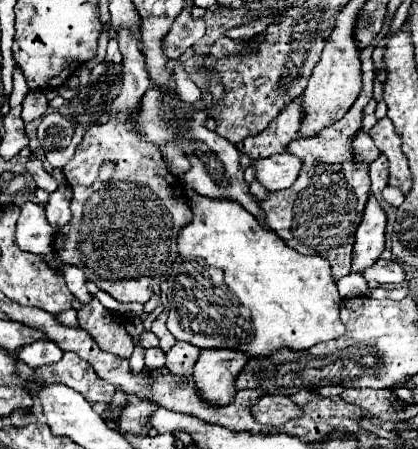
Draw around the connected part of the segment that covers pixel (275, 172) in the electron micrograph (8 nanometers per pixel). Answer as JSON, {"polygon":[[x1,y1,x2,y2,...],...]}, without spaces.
{"polygon":[[283,152,267,158,257,158,253,160,251,166,255,168,261,186,265,186,267,192,277,192,289,188,297,180,301,170,301,160,297,156]]}

